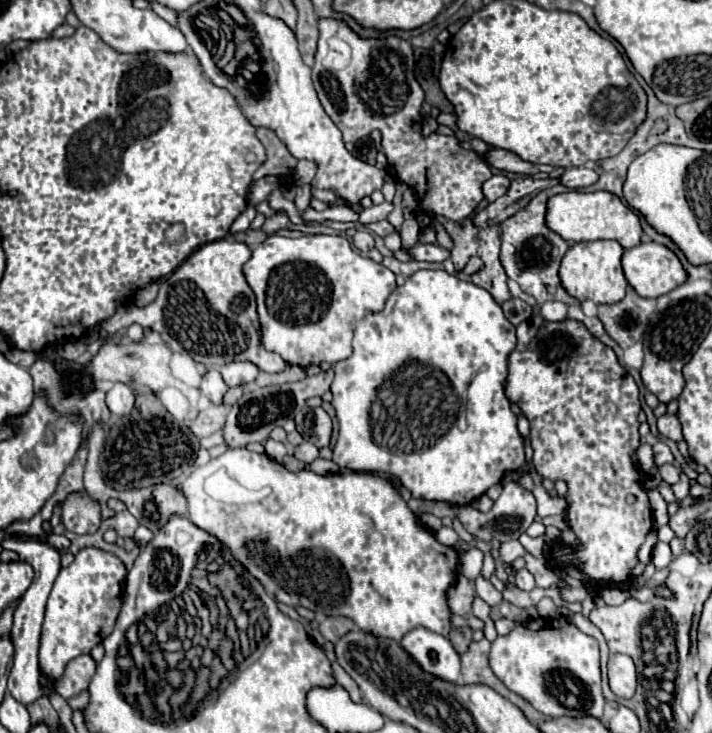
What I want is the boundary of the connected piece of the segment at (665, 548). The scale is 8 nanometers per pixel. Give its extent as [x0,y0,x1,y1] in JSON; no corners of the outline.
[652,541,672,569]

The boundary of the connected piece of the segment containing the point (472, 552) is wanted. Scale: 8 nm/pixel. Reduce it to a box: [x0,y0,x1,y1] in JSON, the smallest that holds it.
[460,549,482,579]

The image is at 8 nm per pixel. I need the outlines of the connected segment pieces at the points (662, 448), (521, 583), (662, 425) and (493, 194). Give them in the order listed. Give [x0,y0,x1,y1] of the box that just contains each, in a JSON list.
[[652,441,674,467],[516,569,536,591],[658,415,684,443],[482,173,510,201]]

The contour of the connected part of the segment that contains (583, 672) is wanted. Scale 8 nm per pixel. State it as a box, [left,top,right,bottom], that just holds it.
[490,619,604,717]

